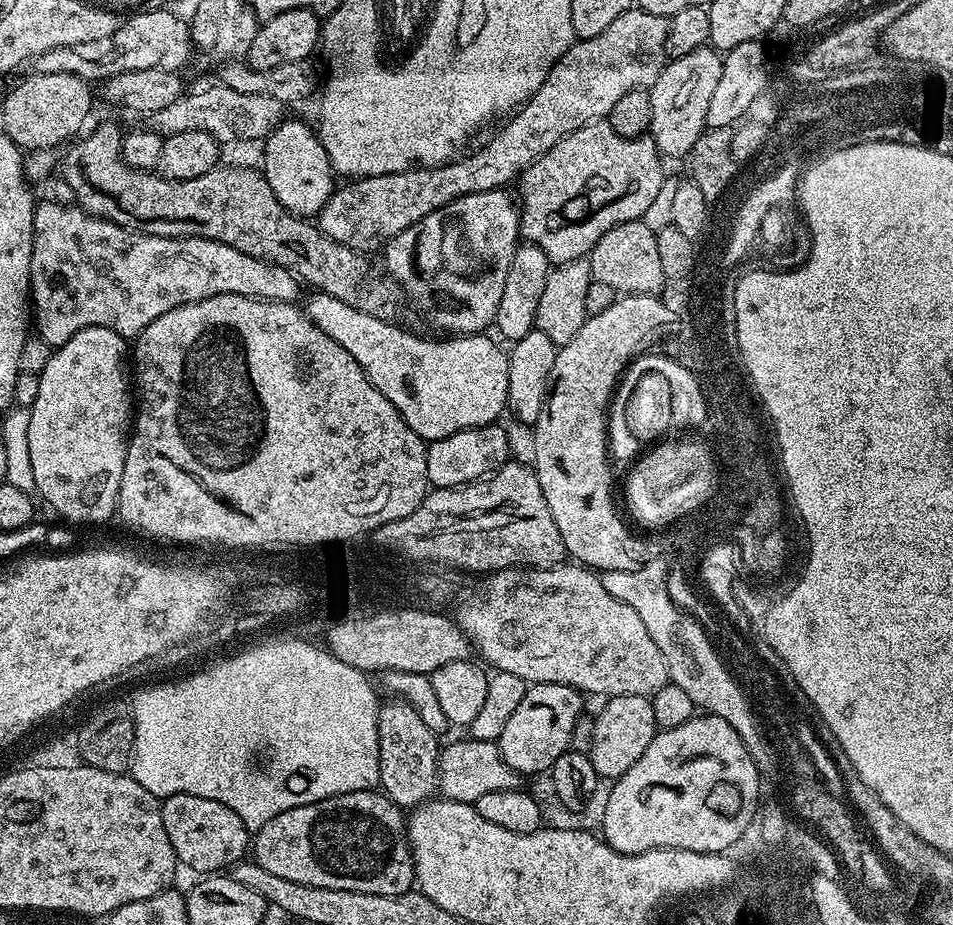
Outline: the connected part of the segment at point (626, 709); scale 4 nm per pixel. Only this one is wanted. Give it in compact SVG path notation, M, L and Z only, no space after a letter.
M613 696L596 716L592 724L592 752L590 759L597 777L608 776L609 781L618 779L634 762L640 753L650 746L658 731L652 701L647 696Z

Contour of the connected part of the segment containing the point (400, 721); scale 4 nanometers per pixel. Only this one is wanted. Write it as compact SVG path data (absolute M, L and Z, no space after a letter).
M396 698L379 709L378 754L380 755L380 788L401 809L411 810L435 797L440 775L442 744L418 714L403 700Z

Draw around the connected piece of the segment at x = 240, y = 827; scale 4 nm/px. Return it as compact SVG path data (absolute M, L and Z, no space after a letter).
M174 794L173 796L163 797L160 805L160 813L162 814L162 826L166 826L166 838L170 838L170 846L174 850L177 861L181 865L184 864L188 868L193 868L194 871L200 872L196 874L220 874L225 870L231 869L233 865L243 861L246 854L244 851L249 851L250 848L250 829L242 822L242 818L238 818L238 814L234 814L234 810L230 810L230 806L226 806L222 802L214 802L210 798L198 798L194 794Z

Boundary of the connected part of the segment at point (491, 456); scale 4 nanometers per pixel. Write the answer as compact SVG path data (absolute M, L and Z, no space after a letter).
M493 422L485 424L482 428L467 428L441 440L431 441L426 448L429 485L433 489L463 488L495 473L500 465L509 459L508 432L504 428L499 428L500 426L499 423Z

